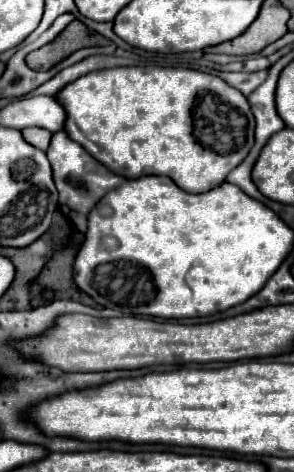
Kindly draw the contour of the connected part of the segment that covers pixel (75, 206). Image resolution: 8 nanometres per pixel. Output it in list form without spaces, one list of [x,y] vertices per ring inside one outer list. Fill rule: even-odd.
[[[66,132],[52,134],[50,148],[46,150],[46,156],[52,164],[52,176],[60,194],[60,212],[78,228],[78,232],[86,232],[86,216],[94,208],[94,204],[112,188],[118,188],[126,178],[110,172],[106,166],[102,166],[98,160],[94,160],[78,142],[70,140]]]

